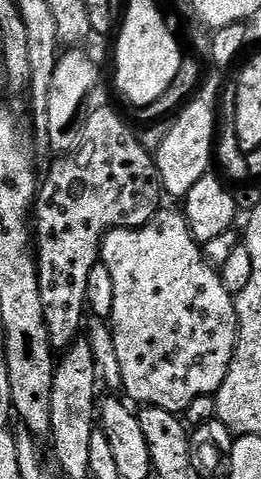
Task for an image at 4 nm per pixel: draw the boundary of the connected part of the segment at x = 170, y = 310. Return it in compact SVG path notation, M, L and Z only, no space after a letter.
M166 209L156 213L154 219L149 224L142 225L140 229L111 230L103 239L101 264L109 267L109 276L113 278L113 311L109 318L109 324L113 335L113 347L117 347L117 363L121 363L122 392L128 393L132 397L130 400L136 406L152 405L153 407L161 407L170 413L183 415L186 414L189 403L193 403L193 399L212 396L221 387L221 383L225 383L225 375L229 371L233 351L239 342L239 320L235 310L235 297L227 290L223 280L219 278L219 269L212 265L203 253L203 245L196 241L195 236L191 234L186 216L180 210L178 213L175 209Z

